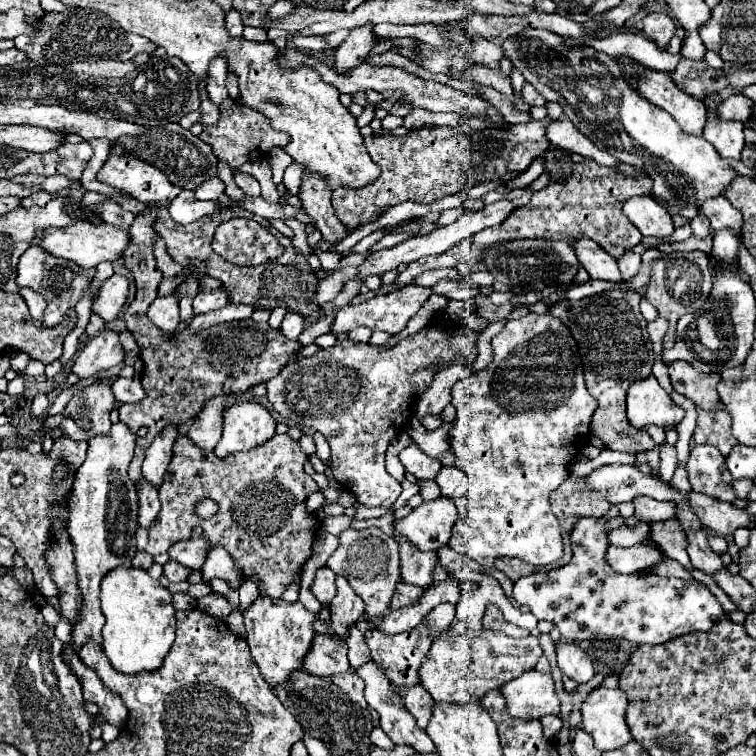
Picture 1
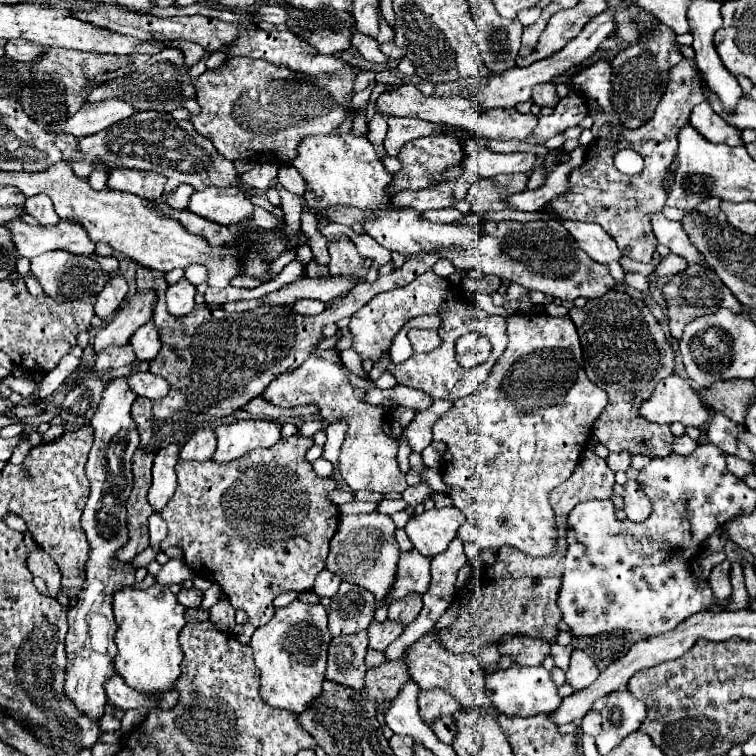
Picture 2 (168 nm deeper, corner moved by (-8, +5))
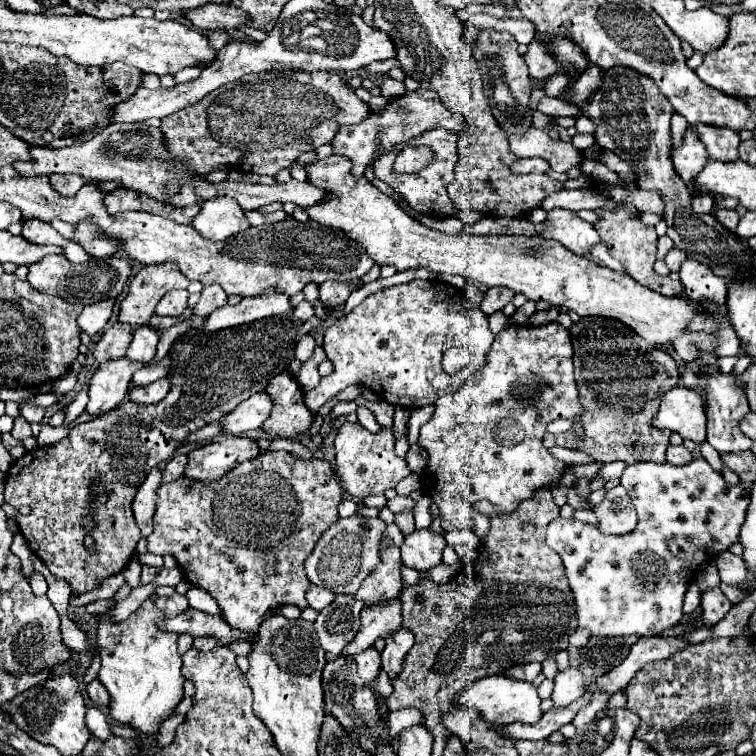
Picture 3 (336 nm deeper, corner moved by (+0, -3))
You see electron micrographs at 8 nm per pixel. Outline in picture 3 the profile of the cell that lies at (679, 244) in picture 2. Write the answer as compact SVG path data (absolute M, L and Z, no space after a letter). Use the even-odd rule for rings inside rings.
M683 262L681 270L681 282L685 286L685 294L691 300L709 300L717 304L725 304L727 298L727 280L719 280L711 272L711 268L703 266L701 262Z

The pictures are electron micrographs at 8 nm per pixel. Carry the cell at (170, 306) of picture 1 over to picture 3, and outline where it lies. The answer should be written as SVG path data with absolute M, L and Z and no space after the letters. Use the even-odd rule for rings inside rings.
M171 290L171 292L167 292L159 300L159 304L155 308L155 314L159 314L159 316L175 316L175 318L183 316L185 310L187 310L187 296L189 296L187 290Z

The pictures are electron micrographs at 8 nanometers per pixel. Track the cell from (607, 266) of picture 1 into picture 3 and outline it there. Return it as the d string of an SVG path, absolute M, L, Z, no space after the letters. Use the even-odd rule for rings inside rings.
M555 208L547 212L545 222L531 228L533 228L533 234L557 240L571 252L579 256L587 256L587 258L589 258L589 248L595 242L599 242L597 230L589 222L581 220L575 212L565 210L565 208Z

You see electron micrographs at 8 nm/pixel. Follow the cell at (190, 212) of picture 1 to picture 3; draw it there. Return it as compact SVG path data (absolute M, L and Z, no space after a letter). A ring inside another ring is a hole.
M227 196L205 200L201 208L203 210L199 212L199 216L195 216L191 226L209 240L227 240L251 226L237 200L231 200Z

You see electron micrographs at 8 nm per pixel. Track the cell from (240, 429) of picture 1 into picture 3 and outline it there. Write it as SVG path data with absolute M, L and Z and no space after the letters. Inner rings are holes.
M231 436L191 450L187 472L183 476L209 484L223 478L237 464L241 464L243 460L251 460L257 454L259 454L259 446L255 440Z

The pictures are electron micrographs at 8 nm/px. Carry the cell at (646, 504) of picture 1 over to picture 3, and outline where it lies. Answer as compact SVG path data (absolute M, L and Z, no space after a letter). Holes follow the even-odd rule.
M621 484L607 490L605 500L593 506L593 512L597 514L597 528L603 534L627 534L637 526L635 506Z

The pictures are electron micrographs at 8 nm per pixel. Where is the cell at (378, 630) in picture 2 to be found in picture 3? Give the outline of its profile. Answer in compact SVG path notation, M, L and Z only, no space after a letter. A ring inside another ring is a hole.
M367 648L359 656L355 656L355 664L357 664L357 670L359 670L359 678L365 684L371 684L379 676L381 654L375 648Z

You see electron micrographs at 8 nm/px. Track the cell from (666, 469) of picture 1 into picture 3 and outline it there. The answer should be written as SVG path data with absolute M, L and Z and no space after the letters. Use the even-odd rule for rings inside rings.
M669 446L667 448L667 462L673 466L683 466L693 460L693 454L685 446Z

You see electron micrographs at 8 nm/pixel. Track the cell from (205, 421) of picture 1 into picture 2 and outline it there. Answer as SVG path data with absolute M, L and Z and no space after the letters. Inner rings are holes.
M209 426L197 428L181 448L183 460L209 460L215 452L215 432Z

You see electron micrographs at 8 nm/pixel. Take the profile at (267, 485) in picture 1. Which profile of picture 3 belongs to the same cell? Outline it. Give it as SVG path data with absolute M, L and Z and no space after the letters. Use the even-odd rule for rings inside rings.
M267 452L233 468L219 482L203 484L179 478L157 490L157 508L153 516L153 534L147 538L151 554L175 556L185 580L207 590L219 604L223 618L241 632L257 632L263 614L285 604L307 608L305 592L309 578L303 562L313 552L319 536L339 520L337 506L345 492L325 458L295 458L289 452Z

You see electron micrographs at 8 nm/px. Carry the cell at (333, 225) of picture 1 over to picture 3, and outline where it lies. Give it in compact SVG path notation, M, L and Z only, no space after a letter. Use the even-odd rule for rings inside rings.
M325 282L319 286L319 300L323 302L325 310L337 310L345 304L351 294L351 282Z

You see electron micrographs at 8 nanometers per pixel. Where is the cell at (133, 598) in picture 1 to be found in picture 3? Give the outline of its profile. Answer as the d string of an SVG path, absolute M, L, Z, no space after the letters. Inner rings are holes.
M145 600L143 606L127 620L115 624L107 618L99 620L97 648L101 656L99 680L109 692L109 716L115 722L131 726L143 734L157 734L159 722L169 718L177 704L183 700L183 674L181 656L177 654L177 636L163 632L155 626L157 620L165 618L163 612Z

